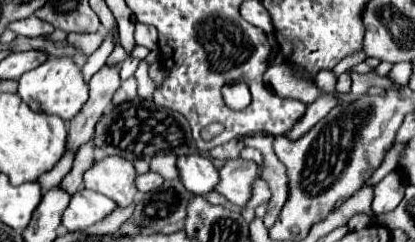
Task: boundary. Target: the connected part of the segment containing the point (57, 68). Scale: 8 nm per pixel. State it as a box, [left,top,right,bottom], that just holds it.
[18,57,88,121]

